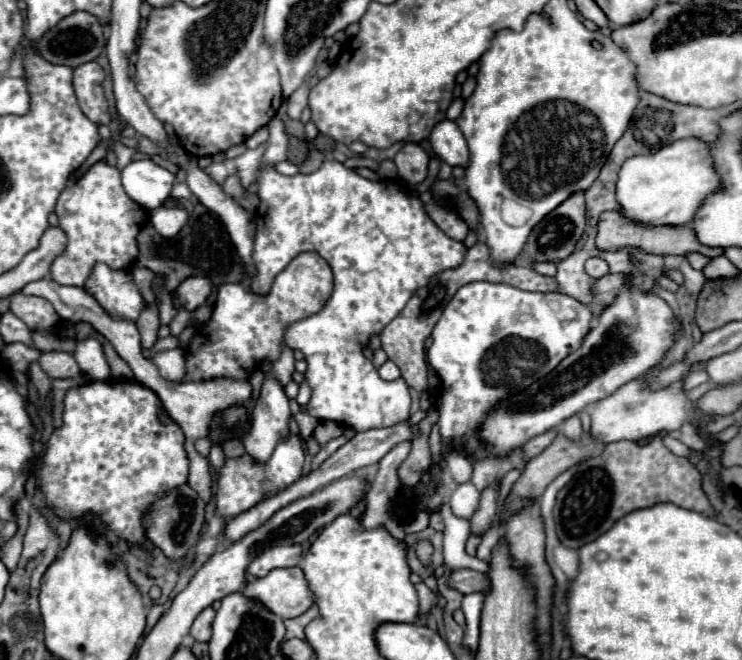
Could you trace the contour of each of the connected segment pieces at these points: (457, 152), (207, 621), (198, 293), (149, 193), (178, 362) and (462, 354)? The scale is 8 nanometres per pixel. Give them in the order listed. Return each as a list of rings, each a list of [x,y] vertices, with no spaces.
[[[445,119],[445,121],[437,123],[433,127],[429,141],[431,141],[435,155],[439,159],[443,159],[445,163],[449,163],[451,167],[455,167],[455,165],[465,167],[467,165],[467,159],[469,159],[467,141],[453,121]]]
[[[207,607],[207,609],[203,609],[199,615],[197,615],[197,619],[193,621],[193,627],[191,627],[191,637],[195,639],[195,641],[209,641],[209,637],[211,637],[211,623],[213,623],[213,617],[215,617],[215,611],[213,611],[213,607]]]
[[[189,277],[177,289],[177,297],[187,311],[195,311],[211,295],[211,281],[207,277]]]
[[[141,159],[131,161],[121,171],[121,179],[125,193],[143,209],[153,211],[169,199],[175,175],[151,159]]]
[[[171,349],[171,351],[165,351],[165,353],[159,353],[151,359],[161,377],[171,381],[171,383],[181,383],[185,379],[185,373],[187,373],[187,365],[185,365],[185,351],[183,349]]]
[[[475,281],[461,287],[445,307],[441,319],[431,333],[431,347],[427,349],[427,361],[441,379],[439,395],[439,433],[443,439],[465,447],[465,439],[475,439],[483,445],[479,431],[489,413],[509,397],[511,389],[523,391],[531,383],[549,375],[589,331],[593,315],[589,309],[563,293],[533,293],[521,291],[505,283]]]

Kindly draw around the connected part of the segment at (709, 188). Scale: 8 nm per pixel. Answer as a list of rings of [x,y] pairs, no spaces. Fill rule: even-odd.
[[[691,137],[665,145],[655,153],[629,157],[621,167],[617,181],[617,203],[621,205],[621,213],[633,223],[649,227],[689,225],[703,199],[721,185],[721,179],[713,169],[709,147],[711,143]]]

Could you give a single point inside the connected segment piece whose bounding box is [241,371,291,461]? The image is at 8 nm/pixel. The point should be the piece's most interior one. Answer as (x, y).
(268, 423)

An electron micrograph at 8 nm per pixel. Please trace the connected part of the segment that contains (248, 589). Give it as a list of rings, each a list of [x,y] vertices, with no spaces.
[[[299,567],[273,569],[269,575],[249,581],[241,593],[249,601],[263,603],[281,619],[299,617],[313,603],[313,595],[309,593],[307,581]]]

